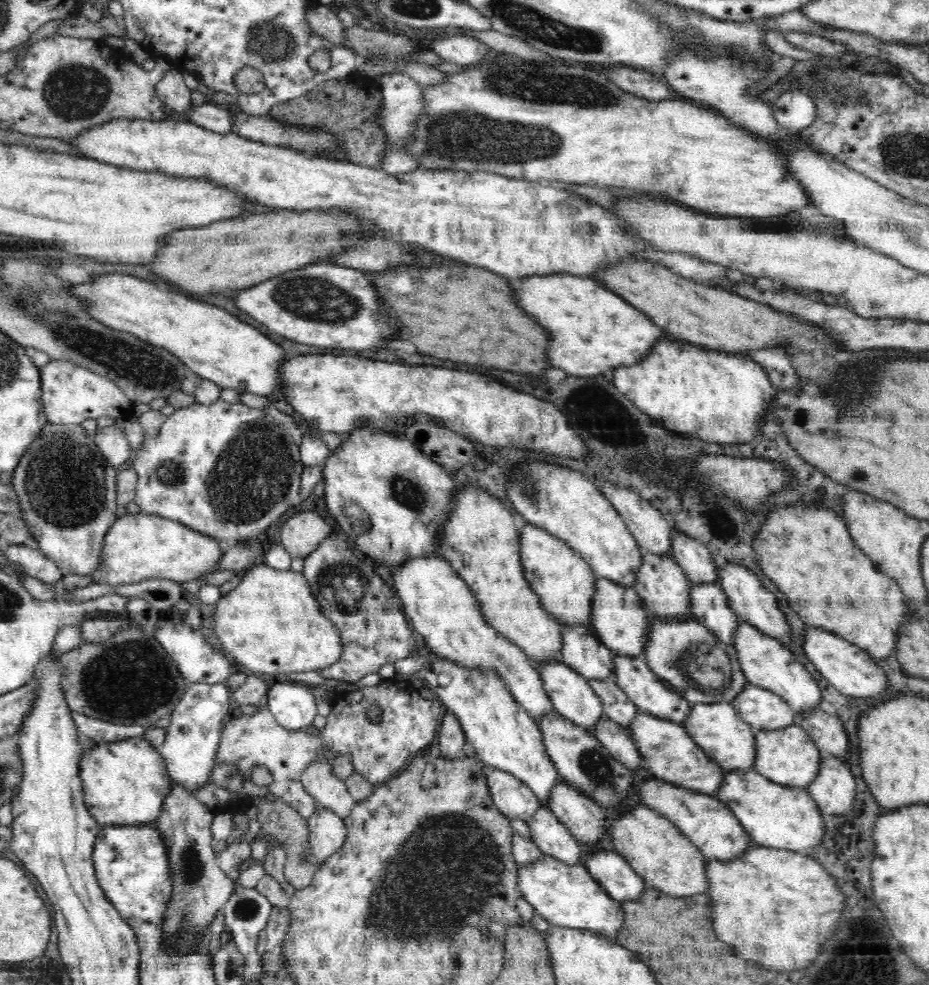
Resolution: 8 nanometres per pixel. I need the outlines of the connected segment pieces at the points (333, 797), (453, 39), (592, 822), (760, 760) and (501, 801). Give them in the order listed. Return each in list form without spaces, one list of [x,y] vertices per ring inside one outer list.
[[[324,750],[320,758],[306,768],[301,777],[301,784],[316,800],[318,809],[330,810],[338,814],[343,821],[348,818],[357,802],[348,792],[345,782],[336,778],[332,772],[335,754]]]
[[[436,36],[436,38],[430,39],[431,43],[426,47],[428,50],[434,51],[446,63],[466,65],[466,67],[480,65],[484,56],[491,50],[487,44],[474,40],[469,36],[450,36],[445,38]]]
[[[558,781],[557,785],[550,791],[549,799],[547,800],[549,809],[564,823],[574,838],[580,842],[587,850],[596,849],[596,843],[606,834],[606,809],[599,806],[596,801],[585,797],[576,789],[572,789],[568,783]]]
[[[790,725],[776,730],[755,730],[756,760],[753,770],[762,774],[766,779],[775,783],[782,783],[788,787],[807,786],[820,772],[822,753],[816,744],[809,738],[806,731],[798,725]]]
[[[486,766],[486,781],[494,805],[502,815],[526,823],[534,818],[541,807],[538,797],[521,780],[510,772],[503,772]]]

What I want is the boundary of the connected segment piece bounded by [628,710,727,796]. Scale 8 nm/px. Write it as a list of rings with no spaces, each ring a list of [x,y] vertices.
[[[639,710],[628,729],[640,757],[644,760],[644,766],[656,779],[697,793],[716,796],[727,772],[694,743],[682,724],[664,720],[652,713],[640,713]]]

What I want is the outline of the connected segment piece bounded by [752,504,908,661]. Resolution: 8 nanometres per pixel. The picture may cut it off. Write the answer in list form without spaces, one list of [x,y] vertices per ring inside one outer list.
[[[780,505],[768,514],[752,544],[761,568],[785,595],[790,608],[810,627],[820,627],[842,636],[864,649],[876,661],[894,654],[900,627],[907,621],[908,608],[897,582],[882,572],[853,542],[843,518],[822,506]]]

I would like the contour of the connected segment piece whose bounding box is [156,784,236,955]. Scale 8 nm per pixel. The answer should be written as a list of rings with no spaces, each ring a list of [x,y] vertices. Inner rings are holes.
[[[173,784],[162,804],[162,814],[156,820],[156,827],[162,833],[168,851],[173,892],[162,922],[164,949],[183,955],[202,947],[206,950],[210,933],[208,928],[216,912],[228,902],[236,883],[218,866],[218,854],[212,847],[211,824],[214,814],[188,789]]]

